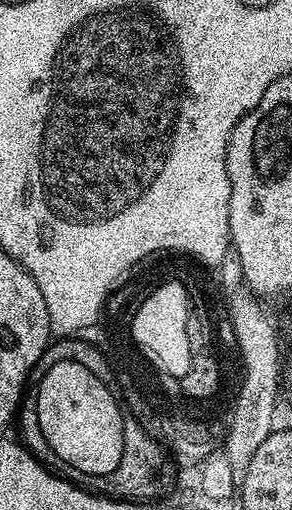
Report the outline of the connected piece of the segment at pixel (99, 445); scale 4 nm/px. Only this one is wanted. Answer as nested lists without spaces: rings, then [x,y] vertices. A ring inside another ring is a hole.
[[[75,361],[51,365],[39,381],[37,424],[62,464],[73,471],[88,475],[106,475],[119,465],[123,457],[122,404],[113,396],[114,388],[95,377]]]

